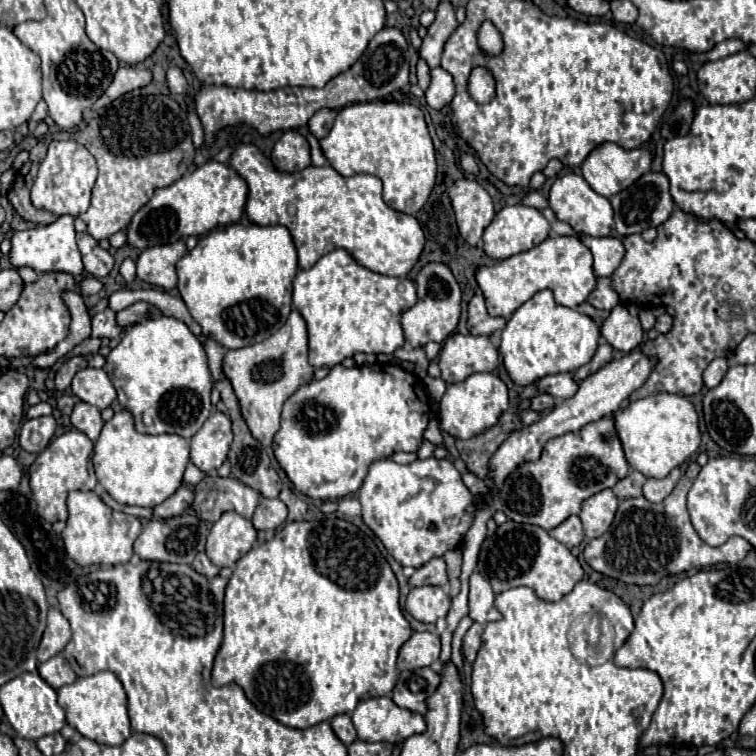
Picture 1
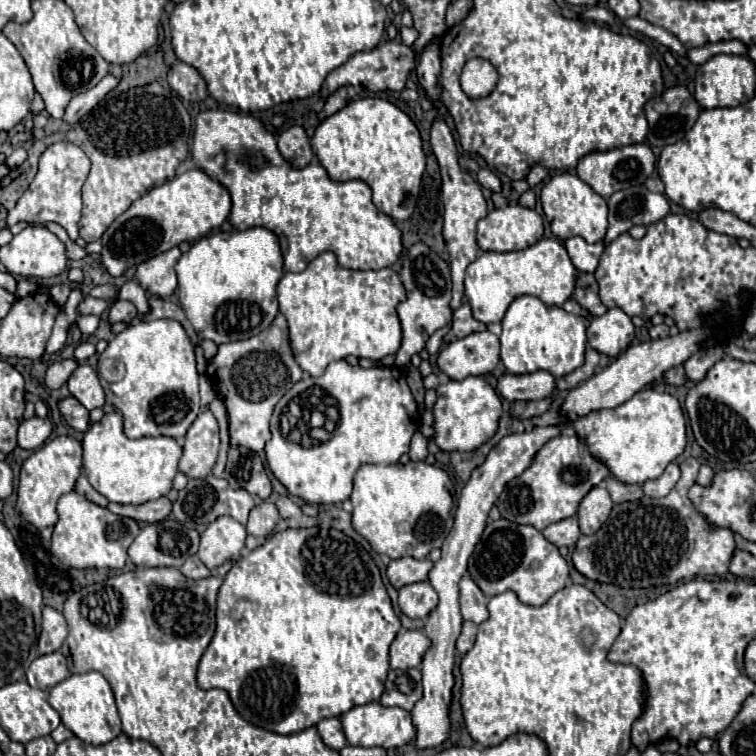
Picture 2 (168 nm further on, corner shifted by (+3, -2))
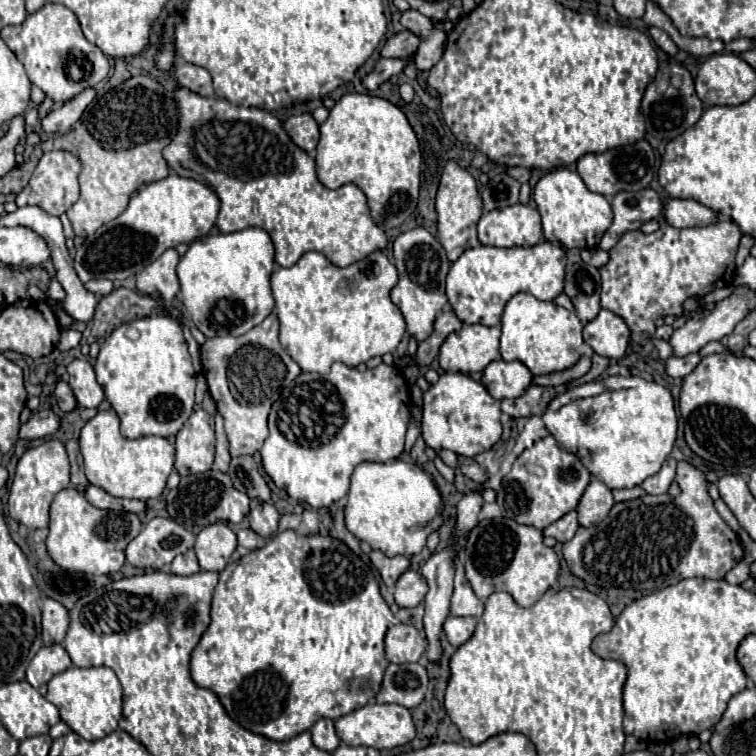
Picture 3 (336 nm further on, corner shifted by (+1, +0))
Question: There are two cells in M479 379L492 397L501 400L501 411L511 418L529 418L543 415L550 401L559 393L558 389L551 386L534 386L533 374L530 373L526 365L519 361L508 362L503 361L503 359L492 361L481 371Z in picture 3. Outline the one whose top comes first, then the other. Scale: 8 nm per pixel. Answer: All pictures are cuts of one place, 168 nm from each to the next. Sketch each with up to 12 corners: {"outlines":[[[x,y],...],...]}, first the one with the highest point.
{"outlines":[[[492,361],[479,379],[499,400],[521,397],[533,374],[519,361]],[[531,385],[516,399],[501,400],[511,418],[541,416],[559,393]]]}

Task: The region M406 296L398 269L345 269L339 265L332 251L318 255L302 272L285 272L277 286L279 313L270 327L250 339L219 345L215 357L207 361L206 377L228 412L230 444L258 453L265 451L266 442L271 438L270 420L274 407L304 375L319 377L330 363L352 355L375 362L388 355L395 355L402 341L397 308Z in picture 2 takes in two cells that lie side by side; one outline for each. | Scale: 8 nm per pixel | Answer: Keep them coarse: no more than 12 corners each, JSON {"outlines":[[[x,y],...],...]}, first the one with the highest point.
{"outlines":[[[326,251],[278,282],[304,375],[402,341],[398,269]],[[286,316],[219,345],[206,377],[231,445],[265,451],[274,407],[304,378]]]}

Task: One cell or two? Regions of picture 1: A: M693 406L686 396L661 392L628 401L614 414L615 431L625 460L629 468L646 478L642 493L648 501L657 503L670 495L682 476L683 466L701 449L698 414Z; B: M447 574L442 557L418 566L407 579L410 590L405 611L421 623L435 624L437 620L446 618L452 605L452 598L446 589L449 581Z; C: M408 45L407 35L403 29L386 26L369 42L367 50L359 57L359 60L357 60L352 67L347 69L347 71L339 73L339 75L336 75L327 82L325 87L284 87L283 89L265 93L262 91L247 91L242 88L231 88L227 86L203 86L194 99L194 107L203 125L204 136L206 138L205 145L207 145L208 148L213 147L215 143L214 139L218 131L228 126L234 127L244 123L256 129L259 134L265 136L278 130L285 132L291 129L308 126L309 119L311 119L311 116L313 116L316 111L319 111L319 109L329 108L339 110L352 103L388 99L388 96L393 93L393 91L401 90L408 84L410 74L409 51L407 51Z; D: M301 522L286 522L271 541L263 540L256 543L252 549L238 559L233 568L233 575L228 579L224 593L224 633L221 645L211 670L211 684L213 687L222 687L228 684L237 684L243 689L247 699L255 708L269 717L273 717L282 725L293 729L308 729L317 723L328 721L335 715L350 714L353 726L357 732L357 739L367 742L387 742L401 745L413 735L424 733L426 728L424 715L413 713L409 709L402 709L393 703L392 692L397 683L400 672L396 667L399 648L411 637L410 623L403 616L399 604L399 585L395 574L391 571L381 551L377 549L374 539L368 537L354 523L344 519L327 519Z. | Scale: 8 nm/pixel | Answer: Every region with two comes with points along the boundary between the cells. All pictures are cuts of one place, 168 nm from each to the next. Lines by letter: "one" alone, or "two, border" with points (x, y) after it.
A: two, border (682, 467), (679, 465), (675, 466), (662, 477), (646, 478)
B: two, border (446, 587), (418, 585), (410, 588)
C: one
D: two, border (390, 695), (385, 694), (364, 698), (354, 707), (351, 714)

